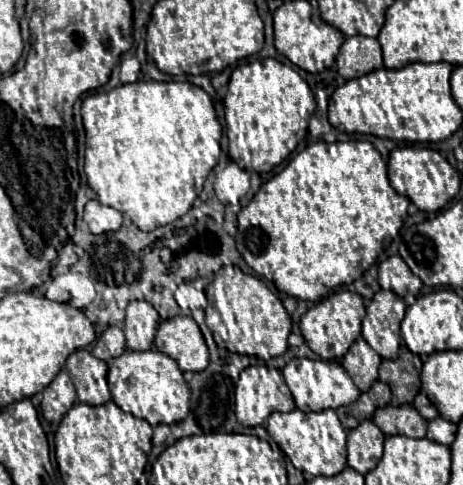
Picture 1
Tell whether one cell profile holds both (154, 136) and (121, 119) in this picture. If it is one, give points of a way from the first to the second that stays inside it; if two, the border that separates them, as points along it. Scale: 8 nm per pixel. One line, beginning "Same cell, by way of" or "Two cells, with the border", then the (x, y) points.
Same cell, by way of (136, 131)

